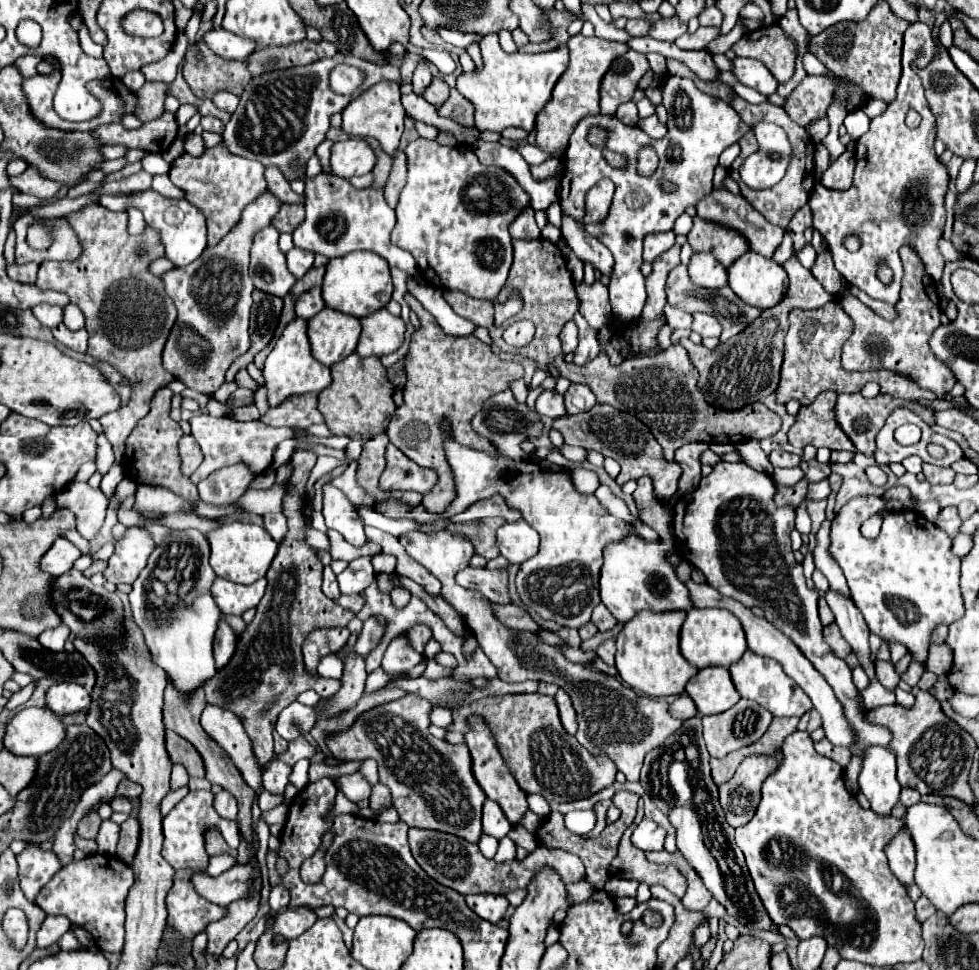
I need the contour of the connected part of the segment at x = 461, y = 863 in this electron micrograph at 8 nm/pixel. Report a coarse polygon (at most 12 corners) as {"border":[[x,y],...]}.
{"border":[[410,829],[416,863],[440,885],[506,895],[554,863],[564,883],[581,859],[538,843],[526,861],[496,863],[456,835]]}

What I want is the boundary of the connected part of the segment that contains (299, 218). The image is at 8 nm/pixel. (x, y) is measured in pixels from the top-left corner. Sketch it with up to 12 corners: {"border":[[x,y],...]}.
{"border":[[284,203],[272,225],[292,233],[304,221],[304,205]]}

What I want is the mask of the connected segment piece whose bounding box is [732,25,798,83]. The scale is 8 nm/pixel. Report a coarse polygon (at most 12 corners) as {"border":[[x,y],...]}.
{"border":[[780,25],[746,33],[732,51],[786,83],[798,45]]}

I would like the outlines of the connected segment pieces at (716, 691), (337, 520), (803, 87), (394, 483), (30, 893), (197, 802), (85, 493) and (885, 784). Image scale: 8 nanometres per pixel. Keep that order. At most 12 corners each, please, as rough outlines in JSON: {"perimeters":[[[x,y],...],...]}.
{"perimeters":[[[726,667],[700,669],[686,693],[700,715],[740,701]],[[334,485],[324,487],[326,527],[348,543],[368,541],[356,507]],[[806,75],[786,99],[794,123],[826,115],[836,79]],[[392,443],[386,447],[382,489],[426,493],[432,469],[418,467]],[[28,844],[16,859],[20,887],[34,901],[62,869],[51,850]],[[190,791],[162,821],[162,857],[174,869],[206,869],[212,825],[238,849],[236,821],[210,791]],[[68,483],[56,503],[76,515],[84,539],[98,535],[108,499],[88,483]],[[870,747],[858,777],[876,815],[898,803],[896,757]]]}

